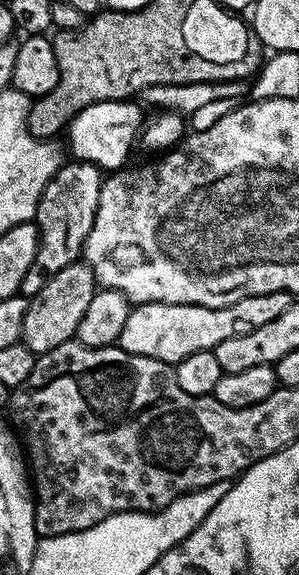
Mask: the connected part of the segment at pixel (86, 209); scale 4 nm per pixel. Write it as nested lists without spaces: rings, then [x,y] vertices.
[[[72,160],[61,163],[59,170],[50,178],[46,190],[42,190],[42,198],[38,202],[36,229],[40,231],[38,254],[34,254],[34,262],[26,278],[22,278],[19,295],[31,298],[54,278],[66,266],[77,263],[81,259],[84,243],[94,226],[94,214],[98,210],[100,185],[102,183],[101,169],[85,160]]]

